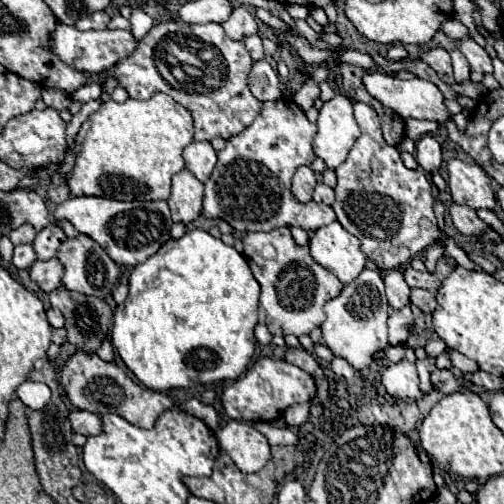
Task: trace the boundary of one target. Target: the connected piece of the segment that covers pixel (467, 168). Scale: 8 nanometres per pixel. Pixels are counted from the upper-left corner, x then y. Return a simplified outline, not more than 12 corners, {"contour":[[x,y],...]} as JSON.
{"contour":[[447,161],[455,203],[495,211],[491,177],[477,163]]}

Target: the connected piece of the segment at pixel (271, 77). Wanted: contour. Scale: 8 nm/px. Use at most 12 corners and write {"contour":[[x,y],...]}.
{"contour":[[267,61],[253,63],[249,89],[263,103],[283,97]]}

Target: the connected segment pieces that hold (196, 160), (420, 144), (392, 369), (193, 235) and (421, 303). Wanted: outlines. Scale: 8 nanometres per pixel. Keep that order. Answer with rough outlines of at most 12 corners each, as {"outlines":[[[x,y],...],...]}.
{"outlines":[[[209,141],[183,149],[185,167],[207,181],[217,163]],[[423,135],[415,145],[415,159],[433,173],[441,165],[435,137]],[[407,359],[381,375],[385,393],[397,401],[419,401],[417,369]],[[207,231],[133,269],[111,343],[155,391],[237,379],[259,283]],[[411,289],[411,303],[423,313],[437,309],[435,295],[427,289]]]}

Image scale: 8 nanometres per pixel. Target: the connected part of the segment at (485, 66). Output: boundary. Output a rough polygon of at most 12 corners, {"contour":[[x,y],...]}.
{"contour":[[461,39],[459,49],[471,71],[493,73],[491,57],[473,39]]}

